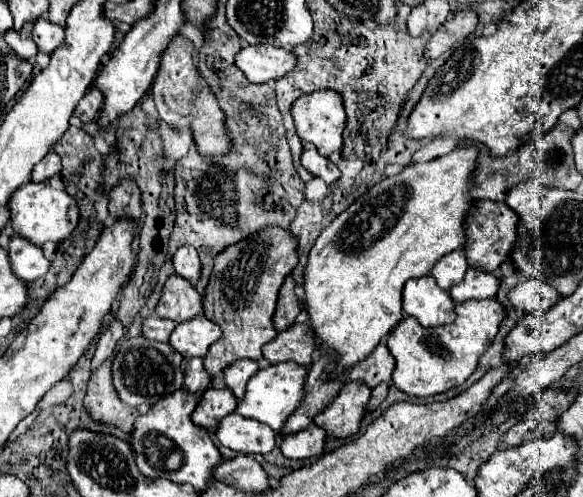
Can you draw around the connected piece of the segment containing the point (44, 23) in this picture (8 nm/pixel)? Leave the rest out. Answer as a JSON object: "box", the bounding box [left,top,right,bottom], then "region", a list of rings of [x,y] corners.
{"box":[34,18,64,56],"region":[[[48,18],[36,20],[36,24],[34,24],[34,42],[36,42],[40,52],[50,56],[64,42],[64,28],[58,28],[56,24],[50,24]]]}

